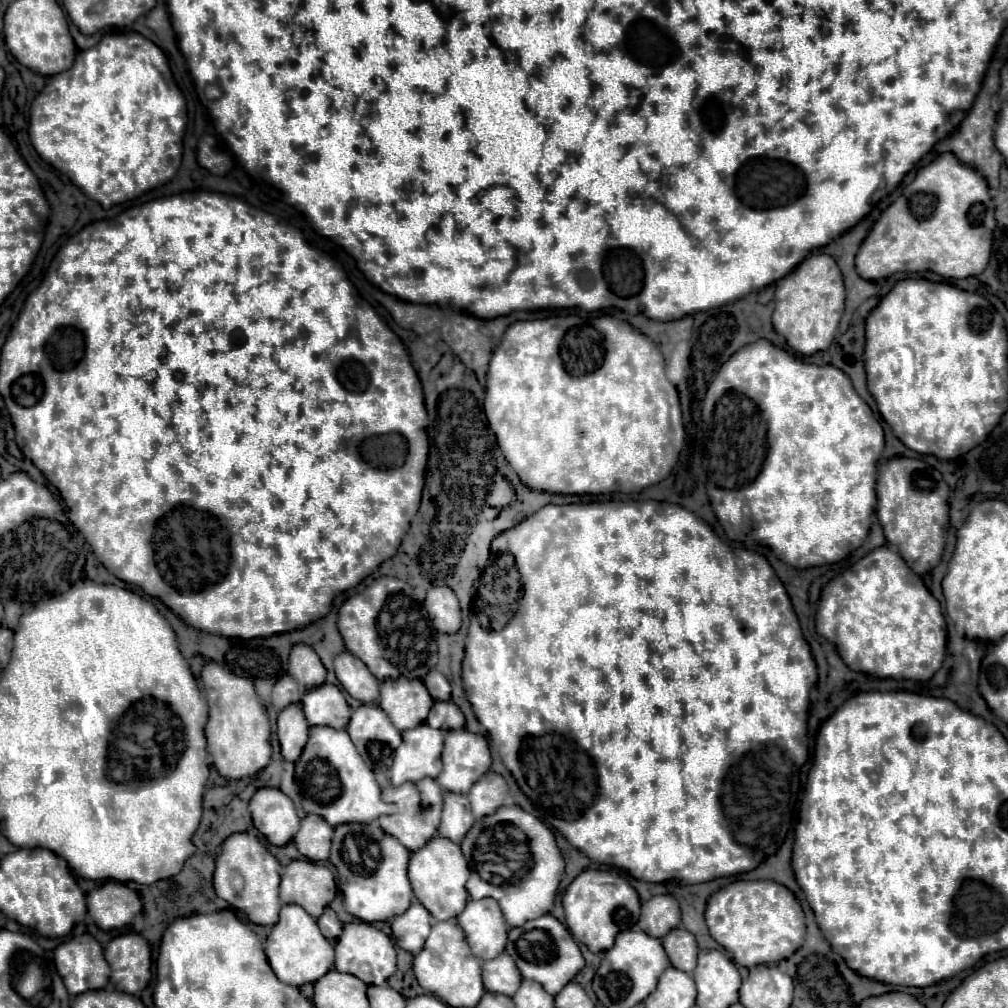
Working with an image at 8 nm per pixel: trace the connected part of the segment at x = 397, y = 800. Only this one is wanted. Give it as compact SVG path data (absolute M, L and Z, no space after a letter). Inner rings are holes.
M421 779L419 783L403 783L399 787L389 783L381 791L383 791L383 801L393 803L397 809L395 813L383 815L377 819L383 831L387 831L387 835L393 835L395 839L399 839L399 843L403 843L409 851L421 849L433 835L437 835L439 815L443 809L443 793L435 779Z

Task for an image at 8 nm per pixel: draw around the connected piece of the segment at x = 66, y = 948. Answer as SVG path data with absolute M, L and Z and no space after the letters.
M95 939L61 943L55 949L55 967L71 995L103 989L109 979L103 947Z

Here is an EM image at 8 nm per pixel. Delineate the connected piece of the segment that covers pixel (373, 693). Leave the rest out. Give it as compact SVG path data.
M343 651L335 657L335 675L343 689L361 703L371 703L379 697L377 679L367 671L361 659L355 659L349 651Z

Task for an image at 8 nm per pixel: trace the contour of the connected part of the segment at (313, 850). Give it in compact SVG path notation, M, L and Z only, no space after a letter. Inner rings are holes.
M307 815L301 819L301 829L295 833L293 843L301 855L311 861L329 859L333 827L319 815Z

